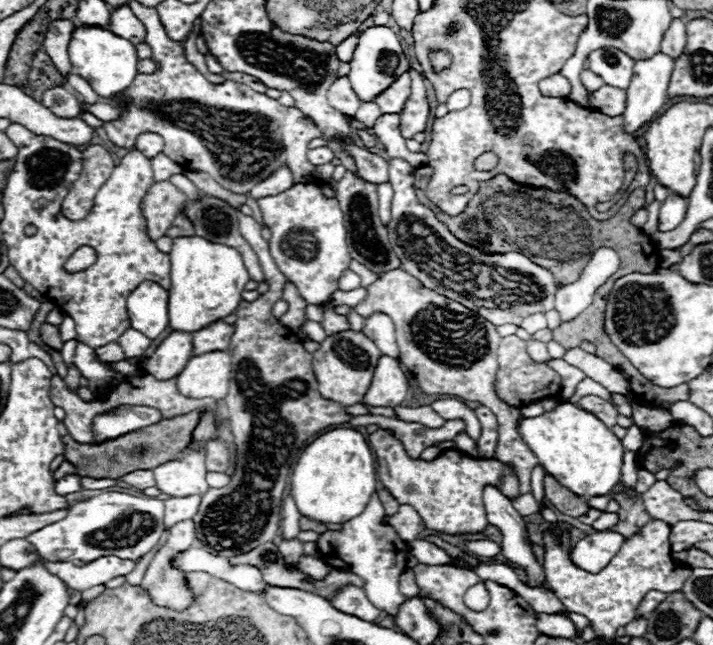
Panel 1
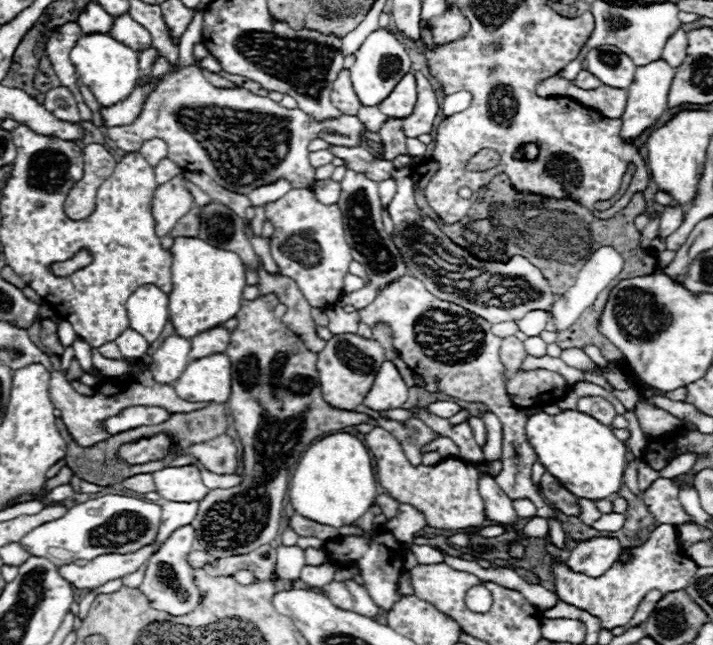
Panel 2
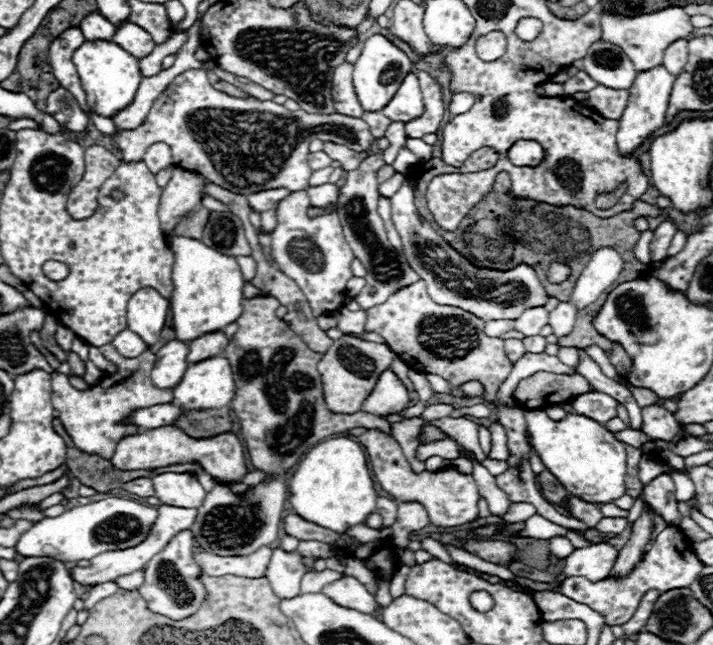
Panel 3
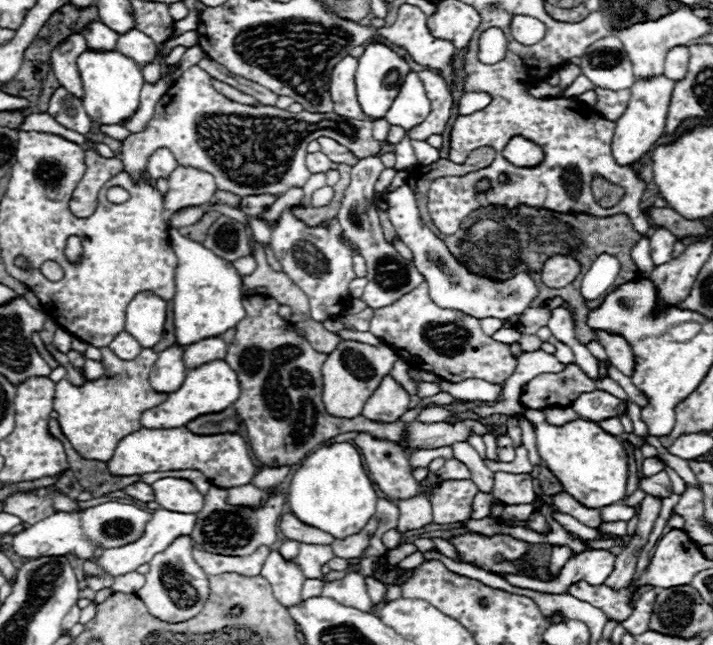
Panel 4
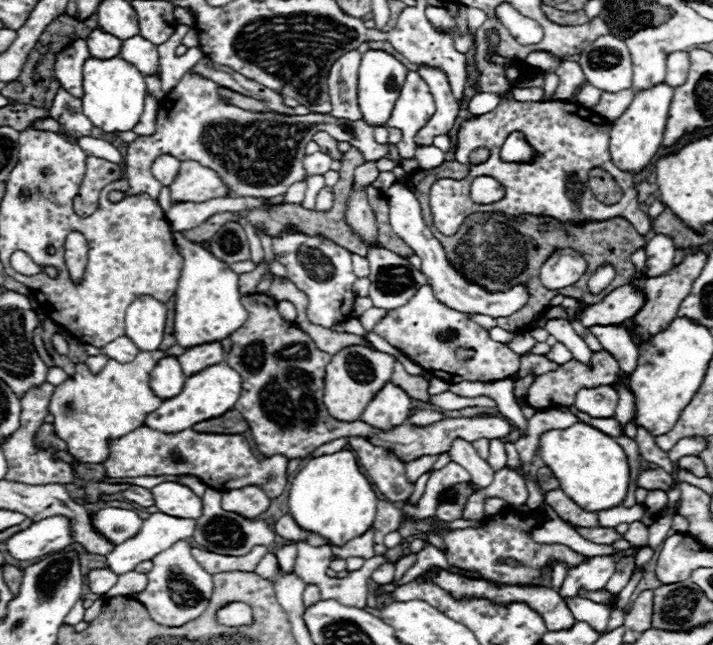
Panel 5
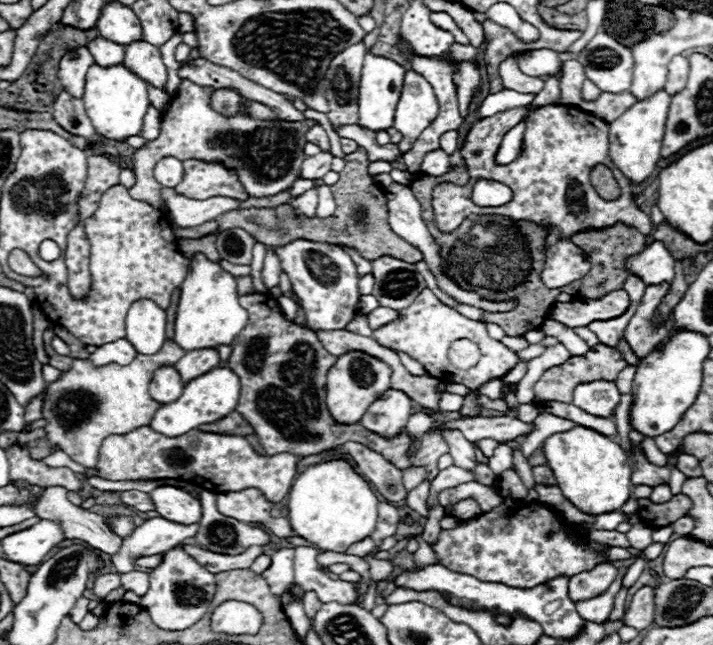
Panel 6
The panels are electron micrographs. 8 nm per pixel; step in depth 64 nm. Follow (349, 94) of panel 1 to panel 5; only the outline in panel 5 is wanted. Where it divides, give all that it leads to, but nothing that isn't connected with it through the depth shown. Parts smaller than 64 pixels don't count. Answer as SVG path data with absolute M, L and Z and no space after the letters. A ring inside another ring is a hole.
M350 50L344 56L340 56L328 72L328 96L332 100L330 114L334 118L350 118L350 120L362 118L356 100L360 60L362 54L358 50Z

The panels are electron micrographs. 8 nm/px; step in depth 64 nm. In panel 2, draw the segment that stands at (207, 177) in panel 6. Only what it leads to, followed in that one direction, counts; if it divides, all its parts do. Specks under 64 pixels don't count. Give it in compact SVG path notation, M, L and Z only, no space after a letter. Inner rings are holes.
M186 172L174 176L170 182L160 184L152 202L152 214L156 220L156 234L166 236L174 224L190 212L194 200L186 188Z

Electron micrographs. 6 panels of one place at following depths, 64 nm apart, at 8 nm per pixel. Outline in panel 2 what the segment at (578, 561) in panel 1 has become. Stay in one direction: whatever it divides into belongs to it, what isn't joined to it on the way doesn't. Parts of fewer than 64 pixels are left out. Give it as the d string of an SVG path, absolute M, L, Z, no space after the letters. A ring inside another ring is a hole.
M592 538L592 540L580 542L572 550L566 564L572 572L598 578L612 568L620 552L622 552L622 546L616 538Z

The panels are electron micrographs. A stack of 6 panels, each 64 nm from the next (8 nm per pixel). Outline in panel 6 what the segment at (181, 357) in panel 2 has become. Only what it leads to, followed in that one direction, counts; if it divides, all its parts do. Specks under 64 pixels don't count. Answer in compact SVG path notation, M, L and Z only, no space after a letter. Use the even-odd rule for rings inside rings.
M158 368L150 384L150 396L158 400L158 404L168 404L182 396L182 388L184 382L174 368Z

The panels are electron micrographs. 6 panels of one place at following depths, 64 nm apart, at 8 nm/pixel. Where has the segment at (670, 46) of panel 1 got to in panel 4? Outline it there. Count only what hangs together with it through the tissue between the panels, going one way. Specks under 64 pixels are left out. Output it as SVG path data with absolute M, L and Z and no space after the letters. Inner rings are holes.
M680 46L680 48L672 48L672 52L668 52L666 56L666 64L664 64L664 74L678 82L678 80L684 80L688 72L688 48L686 46Z

